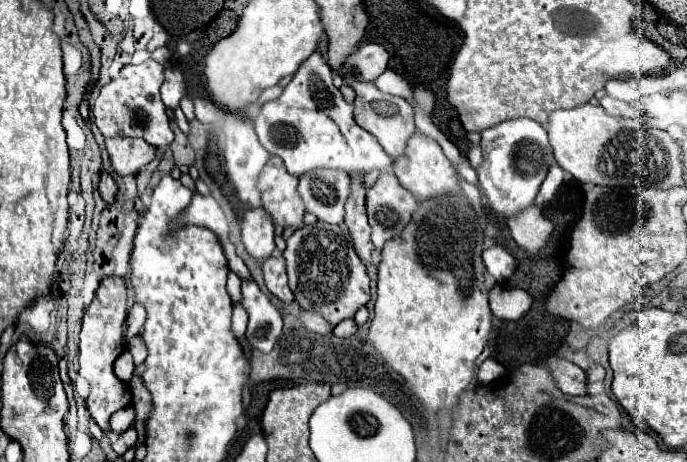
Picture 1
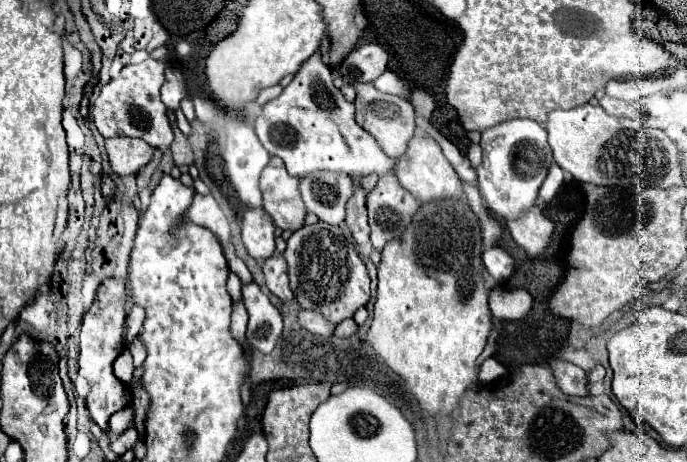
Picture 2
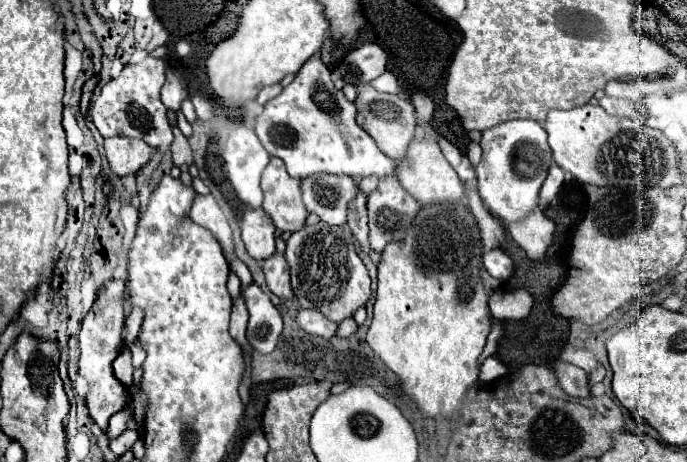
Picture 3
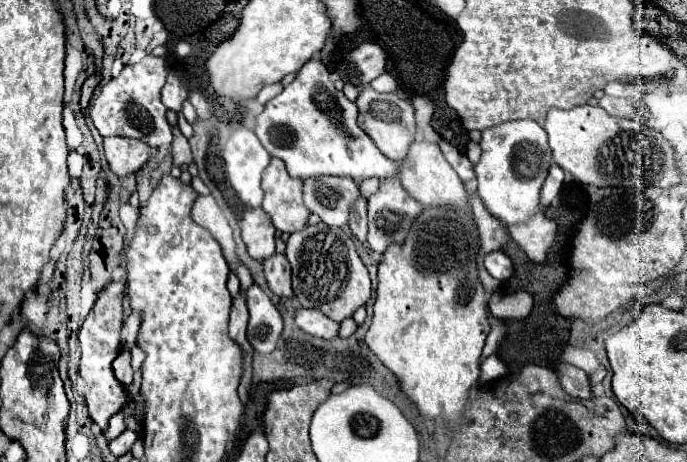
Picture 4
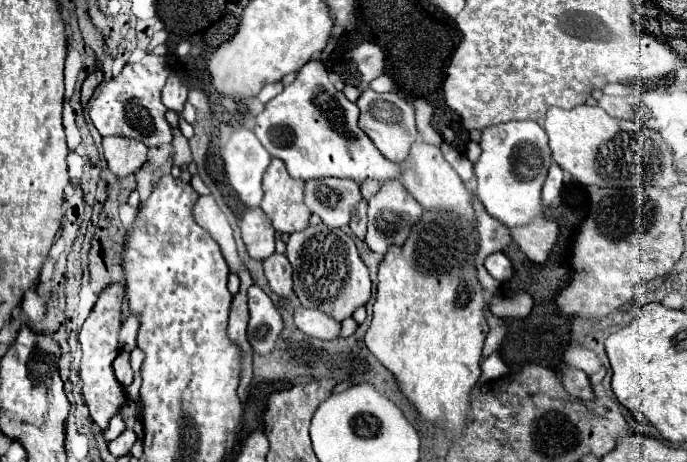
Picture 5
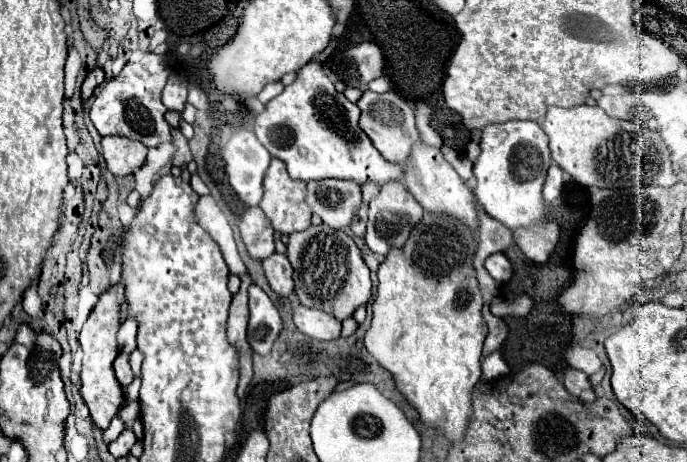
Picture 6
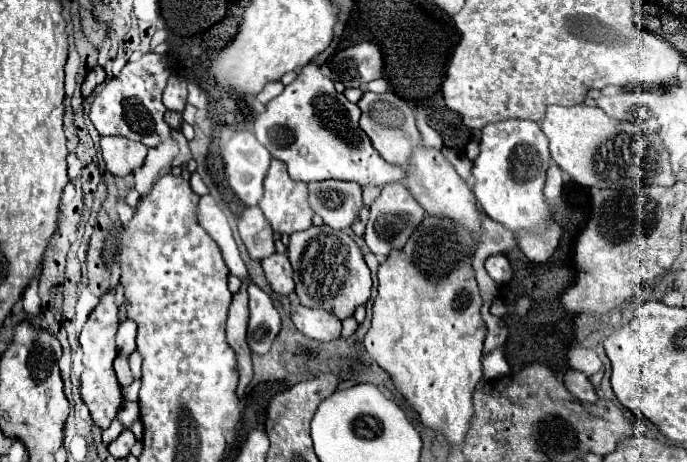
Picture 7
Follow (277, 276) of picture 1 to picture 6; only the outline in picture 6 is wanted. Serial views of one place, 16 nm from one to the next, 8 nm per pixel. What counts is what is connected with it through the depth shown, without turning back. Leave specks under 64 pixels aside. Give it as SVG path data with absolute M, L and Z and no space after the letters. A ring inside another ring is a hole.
M272 254L262 262L266 278L270 282L270 288L280 296L290 296L294 292L292 282L292 266L288 262L286 254Z

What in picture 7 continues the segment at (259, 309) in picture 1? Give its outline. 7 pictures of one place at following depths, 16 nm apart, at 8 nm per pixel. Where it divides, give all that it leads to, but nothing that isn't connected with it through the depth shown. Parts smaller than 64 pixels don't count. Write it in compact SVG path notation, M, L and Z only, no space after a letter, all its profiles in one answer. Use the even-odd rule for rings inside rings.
M254 282L248 284L250 296L250 322L248 322L248 346L254 354L268 352L274 338L280 332L280 316L266 292Z

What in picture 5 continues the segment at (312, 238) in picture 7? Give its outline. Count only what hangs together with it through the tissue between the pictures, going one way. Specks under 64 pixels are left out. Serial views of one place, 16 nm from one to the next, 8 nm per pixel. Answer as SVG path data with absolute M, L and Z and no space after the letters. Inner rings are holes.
M326 224L308 226L302 232L290 234L286 256L294 270L294 292L302 306L318 308L342 322L344 318L350 318L358 306L364 306L370 300L370 272L362 262L354 240L346 232L332 230Z

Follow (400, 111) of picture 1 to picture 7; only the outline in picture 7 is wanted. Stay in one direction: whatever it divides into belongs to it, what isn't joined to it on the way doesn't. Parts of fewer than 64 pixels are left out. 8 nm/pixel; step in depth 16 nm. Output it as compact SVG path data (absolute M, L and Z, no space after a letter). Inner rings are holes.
M364 92L364 96L360 98L358 106L362 108L360 128L368 134L372 146L376 148L376 152L388 164L406 166L408 160L412 158L414 148L420 144L420 132L418 132L418 128L414 124L414 112L412 112L412 108L406 106L406 102L402 98L398 98L394 92L386 92L386 94Z

